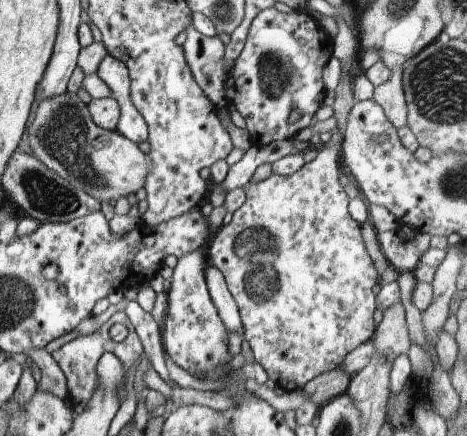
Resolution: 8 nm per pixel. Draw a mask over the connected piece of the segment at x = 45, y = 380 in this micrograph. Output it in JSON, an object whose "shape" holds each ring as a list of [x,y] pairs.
{"shape":[[[45,348],[32,349],[30,353],[26,353],[32,359],[32,362],[38,365],[41,371],[40,383],[37,389],[44,391],[44,393],[52,393],[62,400],[66,400],[69,395],[66,376],[62,373],[60,367],[51,353]]]}

